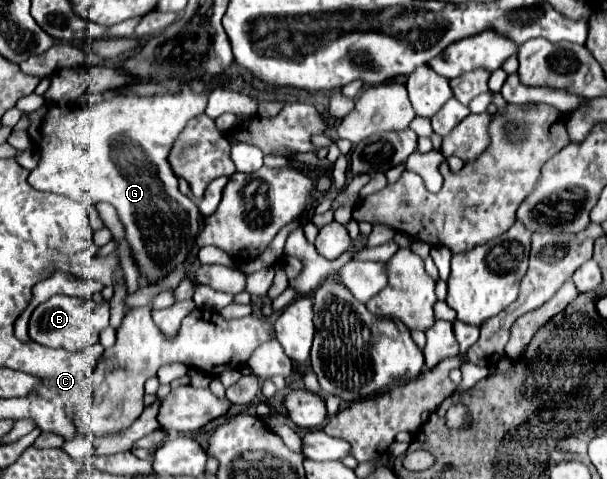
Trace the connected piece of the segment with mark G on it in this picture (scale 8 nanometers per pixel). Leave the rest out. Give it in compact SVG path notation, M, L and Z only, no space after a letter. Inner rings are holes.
M181 84L177 94L157 94L157 96L123 96L123 98L113 98L113 100L103 100L95 106L83 106L83 108L59 108L59 106L45 106L43 110L39 112L33 112L33 114L27 114L31 118L31 126L27 128L27 134L39 144L39 150L41 150L41 162L39 166L29 174L29 184L35 188L35 190L41 190L41 192L53 192L53 194L61 194L61 196L67 196L73 192L73 198L75 200L95 200L93 204L97 202L109 202L115 206L123 226L125 226L125 234L127 234L127 240L131 244L131 250L133 250L133 256L135 260L139 262L139 268L143 274L149 274L153 280L169 274L177 264L181 264L185 258L187 258L187 252L189 248L193 246L195 238L197 238L197 232L199 232L199 208L179 192L177 188L177 176L173 174L169 162L167 162L167 154L169 154L169 148L173 146L173 140L179 136L179 132L185 128L185 124L195 118L197 114L201 114L205 110L205 104L207 104L207 96L211 94L211 90L215 88L215 84L205 84L201 88L201 92L195 90L195 86L191 84Z

